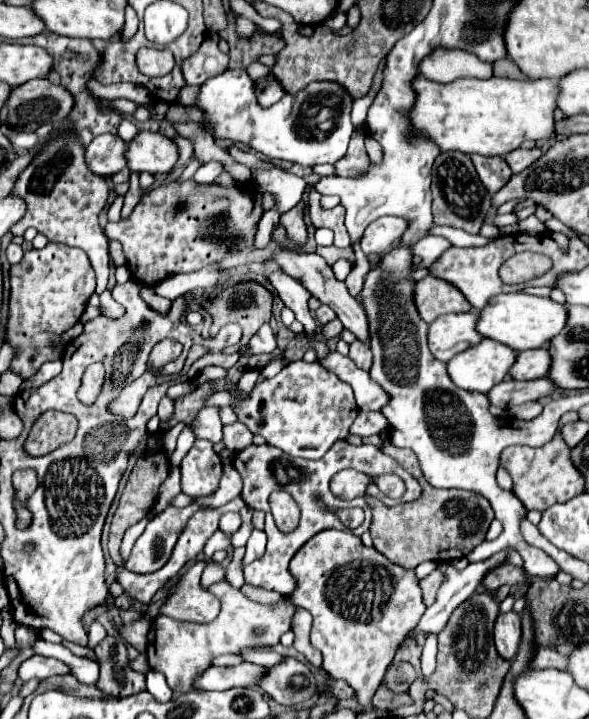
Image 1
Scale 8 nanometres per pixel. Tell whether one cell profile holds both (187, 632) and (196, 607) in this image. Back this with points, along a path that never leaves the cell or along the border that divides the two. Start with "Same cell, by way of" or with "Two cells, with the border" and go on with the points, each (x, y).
Two cells, with the border (158, 616), (172, 617), (180, 622), (210, 623), (219, 614), (220, 601), (206, 589)

